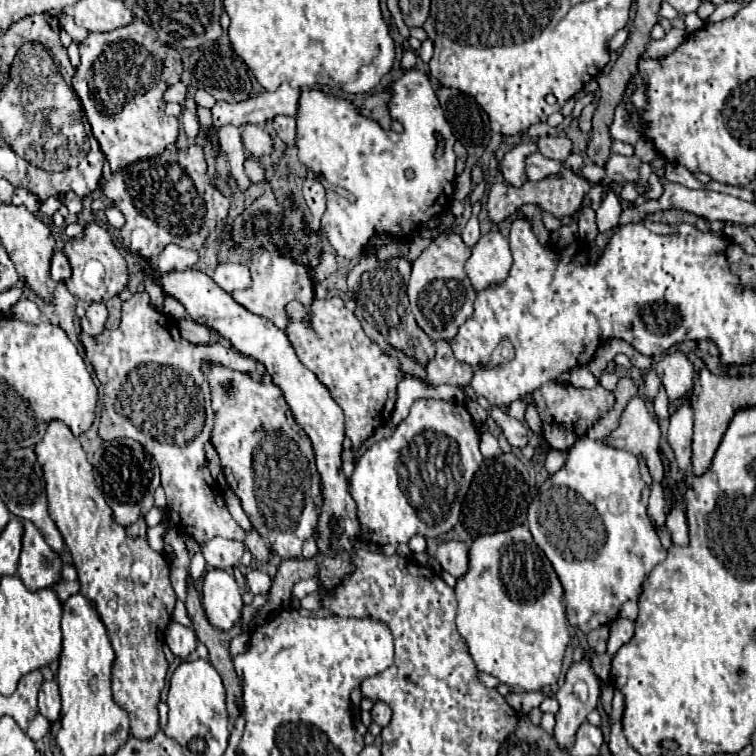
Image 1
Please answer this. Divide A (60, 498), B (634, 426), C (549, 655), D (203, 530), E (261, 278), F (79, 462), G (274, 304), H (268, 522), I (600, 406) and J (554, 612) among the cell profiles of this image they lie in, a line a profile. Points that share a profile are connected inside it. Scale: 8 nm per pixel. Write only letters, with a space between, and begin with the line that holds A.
A F
B
C J
D
E G
H
I

